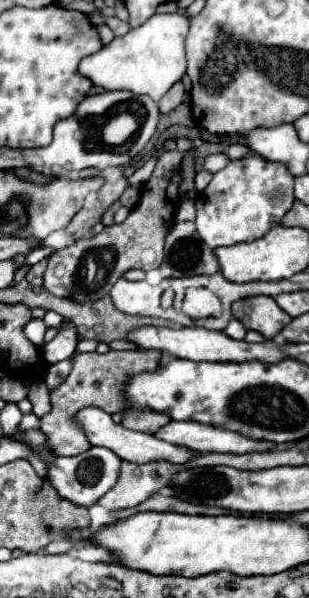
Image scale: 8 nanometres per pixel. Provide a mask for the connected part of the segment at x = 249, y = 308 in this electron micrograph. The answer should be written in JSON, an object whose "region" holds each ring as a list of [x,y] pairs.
{"region":[[[250,296],[236,300],[232,304],[232,314],[248,330],[256,330],[268,338],[274,338],[292,320],[270,296]]]}

